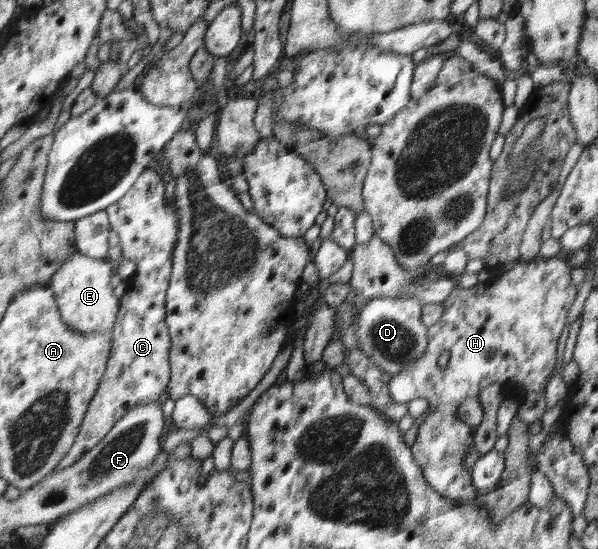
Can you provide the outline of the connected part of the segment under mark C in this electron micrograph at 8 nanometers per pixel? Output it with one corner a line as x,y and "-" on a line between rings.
154,169
142,173
142,182
126,193
118,206
110,205
107,212
111,230
118,233
121,259
130,259
137,264
129,278
126,292
122,296
122,310
118,312
113,326
113,350
106,366
105,377
100,382
97,394
87,410
81,426
77,444
55,471
76,464
109,433
109,430
142,404
156,402
170,380
168,348
172,348
172,336
168,336
168,325
164,321
166,282
171,281
174,248
178,242
177,210
175,204
166,200
164,184

